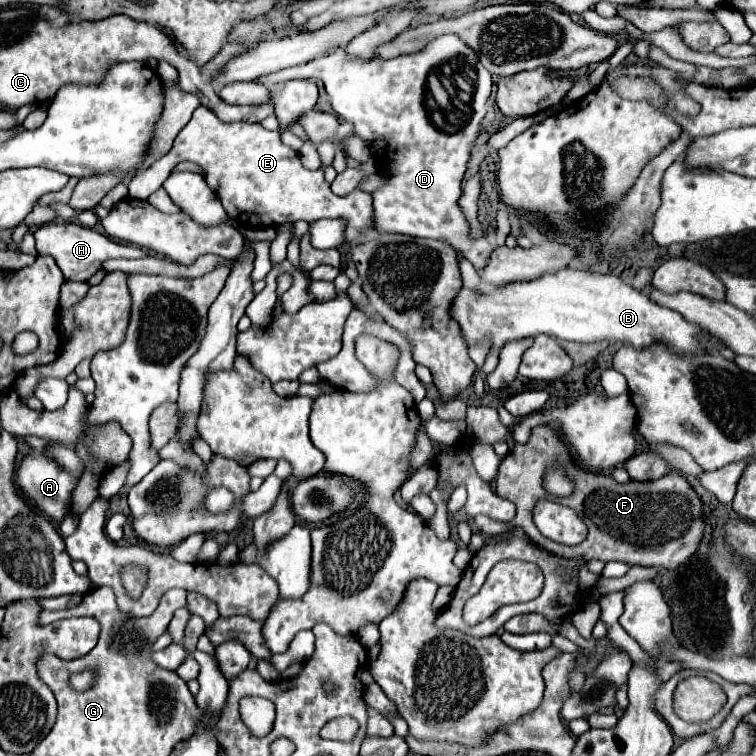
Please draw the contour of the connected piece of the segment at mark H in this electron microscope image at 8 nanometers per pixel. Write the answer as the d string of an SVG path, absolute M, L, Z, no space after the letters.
M51 222L51 224L39 226L33 230L33 236L37 240L37 252L55 258L65 280L89 280L101 268L101 264L109 258L143 258L143 256L147 256L147 252L137 246L113 242L93 228L85 228L85 226L73 224L73 222Z

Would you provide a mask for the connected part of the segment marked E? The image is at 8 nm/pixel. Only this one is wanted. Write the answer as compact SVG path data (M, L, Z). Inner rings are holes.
M199 106L193 118L177 134L173 148L159 158L147 170L141 170L129 182L129 196L145 200L155 192L161 182L169 176L175 164L191 160L201 164L209 188L223 200L223 208L245 222L261 222L265 226L283 222L313 222L321 218L345 218L347 220L347 242L353 242L359 234L373 228L373 206L371 194L353 190L349 196L339 198L331 192L323 178L323 170L305 170L299 156L285 146L279 132L261 128L259 124L247 122L221 122L209 108Z

